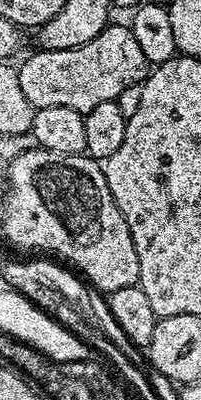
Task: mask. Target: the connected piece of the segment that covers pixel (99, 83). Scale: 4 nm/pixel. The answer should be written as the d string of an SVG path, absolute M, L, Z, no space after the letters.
M109 25L93 41L89 41L80 47L73 49L61 49L60 51L36 50L36 55L31 55L23 64L18 64L21 90L25 97L29 97L31 106L38 109L49 105L66 105L68 109L77 109L86 112L94 109L110 99L118 100L125 89L142 84L149 74L149 64L145 53L141 53L141 45L137 45L137 37L133 37L130 26L115 27Z

